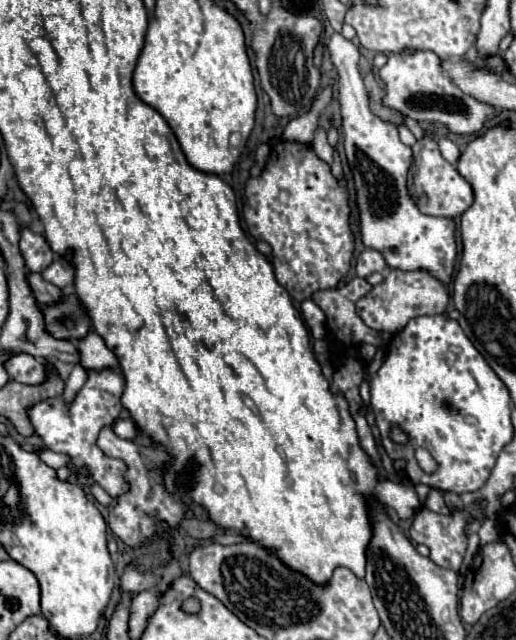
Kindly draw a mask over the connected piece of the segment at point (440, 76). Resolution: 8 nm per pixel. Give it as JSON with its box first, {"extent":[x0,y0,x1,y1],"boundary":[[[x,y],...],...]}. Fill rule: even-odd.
{"extent":[379,50,495,134],"boundary":[[[429,50],[411,56],[389,54],[387,64],[379,70],[379,78],[385,82],[383,104],[423,124],[443,124],[455,134],[473,134],[495,116],[495,108],[461,92],[441,70],[441,58]]]}

